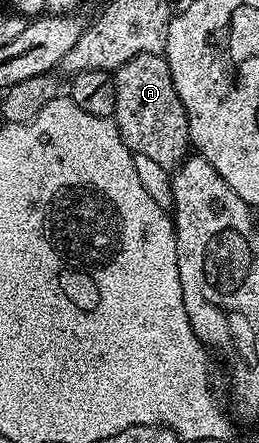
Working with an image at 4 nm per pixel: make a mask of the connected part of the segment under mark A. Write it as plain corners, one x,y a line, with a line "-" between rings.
159,52
137,54
114,69
115,115
117,130
134,155
145,155
165,169
174,170
189,155
189,126
181,98
173,86
166,59

